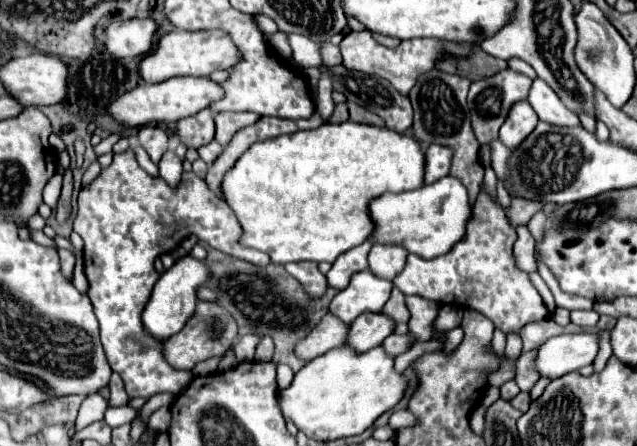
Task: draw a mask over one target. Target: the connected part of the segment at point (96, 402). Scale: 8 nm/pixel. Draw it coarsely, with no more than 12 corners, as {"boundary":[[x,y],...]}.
{"boundary":[[101,394],[83,400],[75,430],[103,420],[107,400]]}

